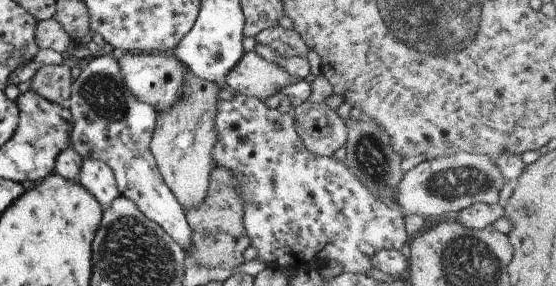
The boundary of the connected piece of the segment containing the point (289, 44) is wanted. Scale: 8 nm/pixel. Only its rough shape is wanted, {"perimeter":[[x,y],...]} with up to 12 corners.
{"perimeter":[[277,24],[255,35],[256,43],[281,57],[306,57],[309,50],[295,30]]}

